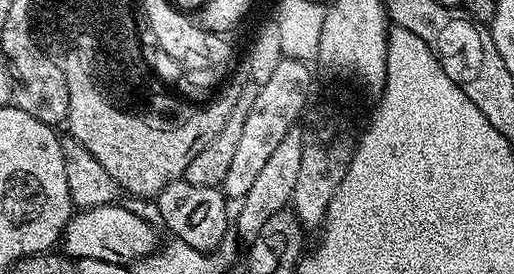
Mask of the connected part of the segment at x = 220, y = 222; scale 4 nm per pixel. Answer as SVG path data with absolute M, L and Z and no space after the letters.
M186 181L171 182L162 188L162 192L154 199L160 222L169 230L173 239L185 242L203 254L210 254L220 249L226 232L230 229L230 210L228 214L229 199L224 197L223 189L198 188L198 184Z

